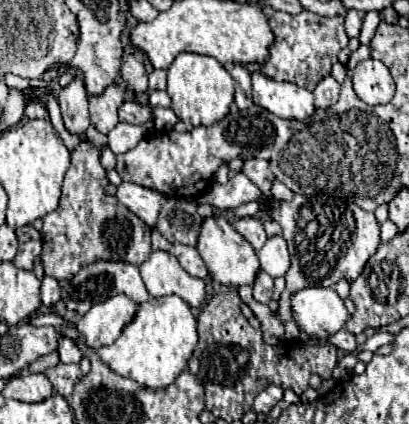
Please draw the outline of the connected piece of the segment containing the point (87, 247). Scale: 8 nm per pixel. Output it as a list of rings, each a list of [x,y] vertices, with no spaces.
[[[88,140],[72,152],[70,168],[64,176],[60,206],[42,218],[42,264],[44,272],[56,280],[70,280],[76,270],[98,258],[122,260],[138,266],[150,256],[150,228],[136,218],[114,196],[104,194],[106,170],[100,166],[98,148]]]

